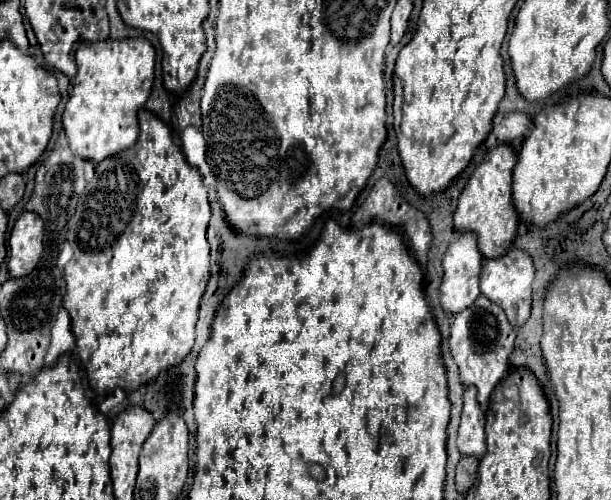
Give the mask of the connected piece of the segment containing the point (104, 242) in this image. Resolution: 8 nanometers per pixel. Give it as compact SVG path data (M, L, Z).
M141 111L137 143L95 167L95 177L87 183L67 235L73 257L63 271L67 283L63 307L69 311L77 353L97 395L111 395L117 387L135 391L155 379L159 371L179 365L191 351L199 301L209 281L205 237L209 217L211 207L201 173L187 165L171 129L151 111Z

